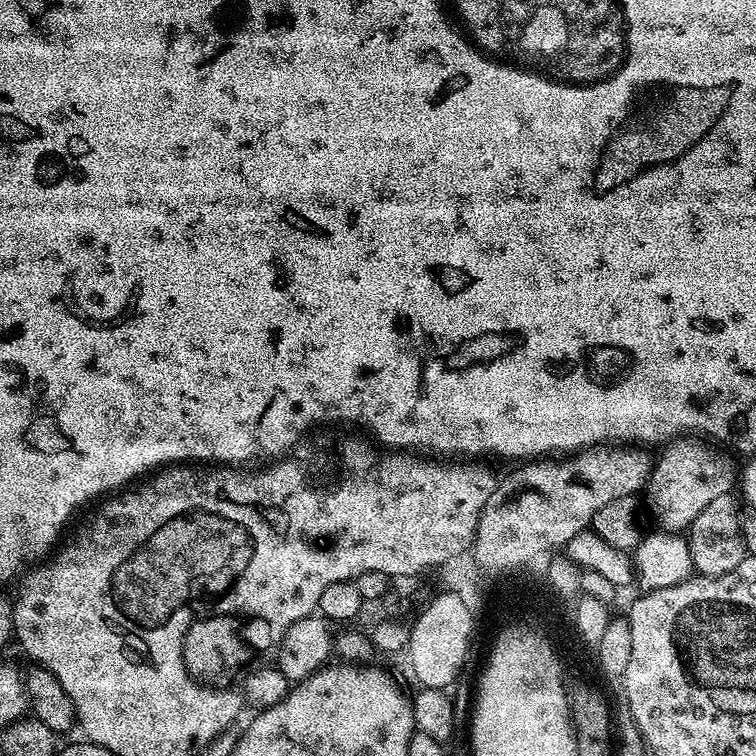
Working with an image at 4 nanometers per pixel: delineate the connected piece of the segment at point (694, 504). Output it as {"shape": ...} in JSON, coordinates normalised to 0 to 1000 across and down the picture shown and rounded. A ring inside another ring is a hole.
{"shape":[[[896,579],[874,597],[880,598],[873,604],[866,604],[854,651],[862,655],[874,700],[909,701],[944,659],[964,655],[975,644],[976,614],[974,619],[972,611],[952,593],[956,591],[931,579]]]}

